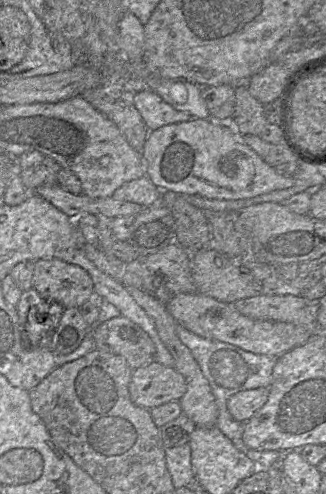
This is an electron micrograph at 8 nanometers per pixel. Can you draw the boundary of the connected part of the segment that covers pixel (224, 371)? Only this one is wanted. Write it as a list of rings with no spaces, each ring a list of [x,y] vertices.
[[[178,324],[176,334],[181,342],[189,348],[208,380],[216,400],[218,414],[221,416],[223,411],[227,411],[228,400],[232,395],[244,390],[269,388],[277,357],[256,354],[229,343],[203,338]]]

